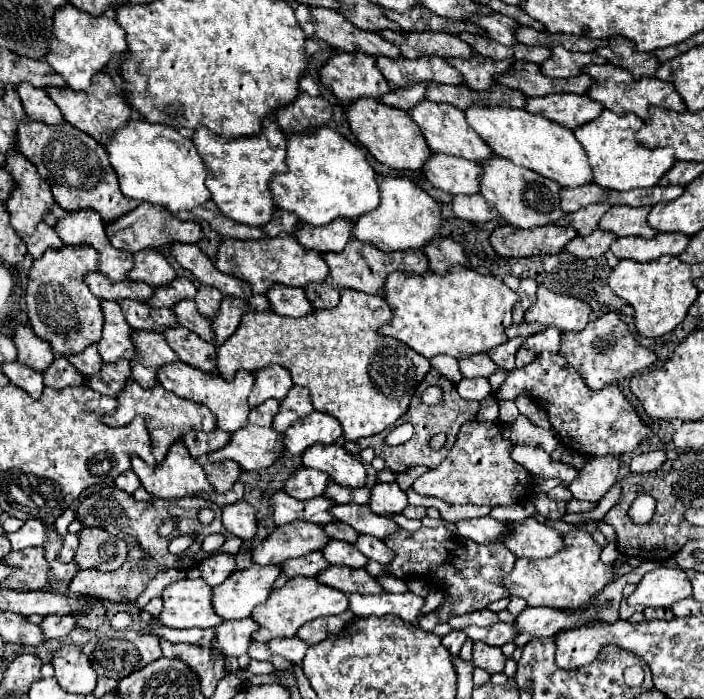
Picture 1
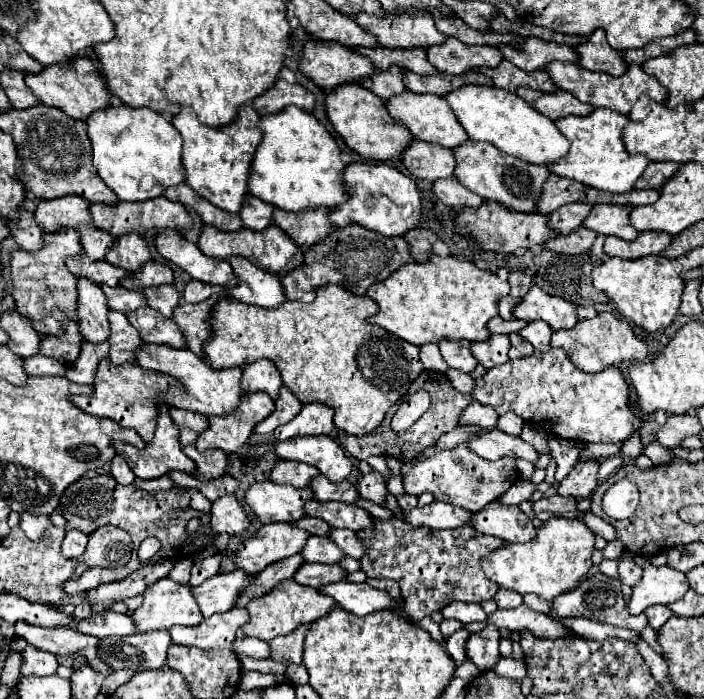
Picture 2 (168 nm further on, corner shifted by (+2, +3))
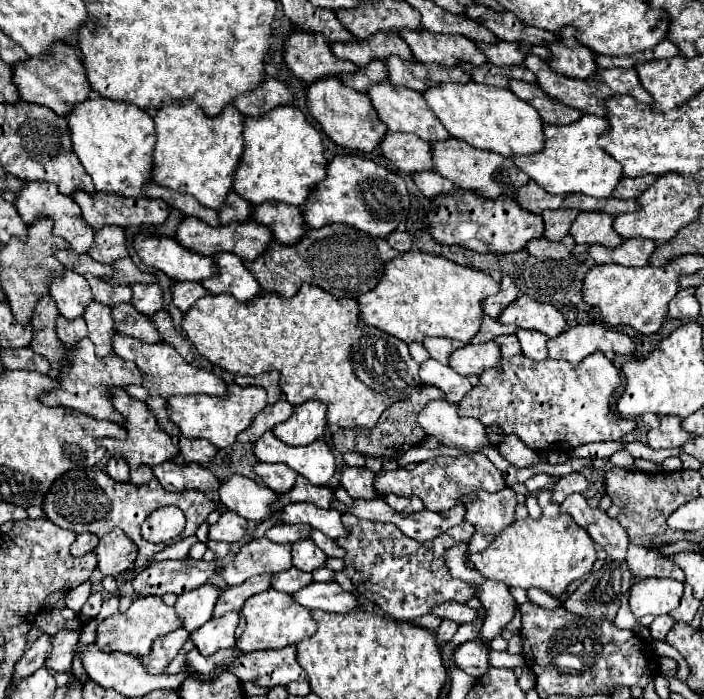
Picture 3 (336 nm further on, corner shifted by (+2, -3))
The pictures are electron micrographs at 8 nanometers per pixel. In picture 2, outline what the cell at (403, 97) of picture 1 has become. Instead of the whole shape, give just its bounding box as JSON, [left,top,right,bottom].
[361,67,407,101]

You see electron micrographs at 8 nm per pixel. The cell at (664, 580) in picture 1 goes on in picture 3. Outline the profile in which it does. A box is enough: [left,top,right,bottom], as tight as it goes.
[629,579,683,619]

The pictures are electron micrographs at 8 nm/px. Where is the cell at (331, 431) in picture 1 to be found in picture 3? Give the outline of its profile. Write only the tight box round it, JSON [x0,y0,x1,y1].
[273,399,327,445]

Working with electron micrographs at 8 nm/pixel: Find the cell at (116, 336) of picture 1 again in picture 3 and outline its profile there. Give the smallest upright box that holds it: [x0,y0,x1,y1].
[49,269,93,319]

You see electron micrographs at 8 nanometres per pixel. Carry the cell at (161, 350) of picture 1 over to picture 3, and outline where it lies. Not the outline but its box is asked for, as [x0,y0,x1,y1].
[83,301,115,357]

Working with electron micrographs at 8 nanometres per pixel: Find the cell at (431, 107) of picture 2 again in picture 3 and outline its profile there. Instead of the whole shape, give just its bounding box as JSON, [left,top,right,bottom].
[367,83,449,143]

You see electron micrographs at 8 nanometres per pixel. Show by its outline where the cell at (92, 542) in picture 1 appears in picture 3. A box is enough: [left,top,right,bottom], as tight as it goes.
[95,529,137,577]

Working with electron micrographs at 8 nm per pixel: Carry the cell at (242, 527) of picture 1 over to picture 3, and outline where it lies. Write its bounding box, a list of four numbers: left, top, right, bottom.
[209,511,247,543]

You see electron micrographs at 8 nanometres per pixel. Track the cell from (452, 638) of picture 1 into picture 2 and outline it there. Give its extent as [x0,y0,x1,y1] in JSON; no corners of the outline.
[441,619,463,639]

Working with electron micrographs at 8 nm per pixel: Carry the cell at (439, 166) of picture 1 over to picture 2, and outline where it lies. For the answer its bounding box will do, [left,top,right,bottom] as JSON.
[401,141,455,183]

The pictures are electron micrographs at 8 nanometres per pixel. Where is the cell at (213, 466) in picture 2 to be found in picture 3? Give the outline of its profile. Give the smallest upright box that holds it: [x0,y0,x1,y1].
[173,435,215,463]

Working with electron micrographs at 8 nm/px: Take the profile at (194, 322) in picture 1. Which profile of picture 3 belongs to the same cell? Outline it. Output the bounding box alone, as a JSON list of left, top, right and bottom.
[131,283,163,317]

